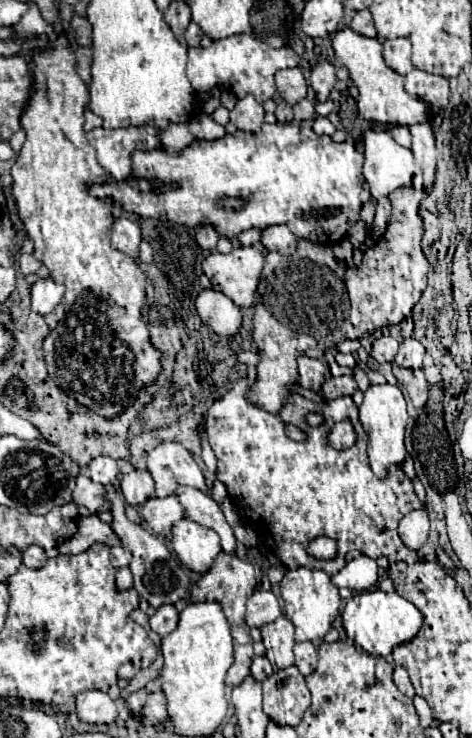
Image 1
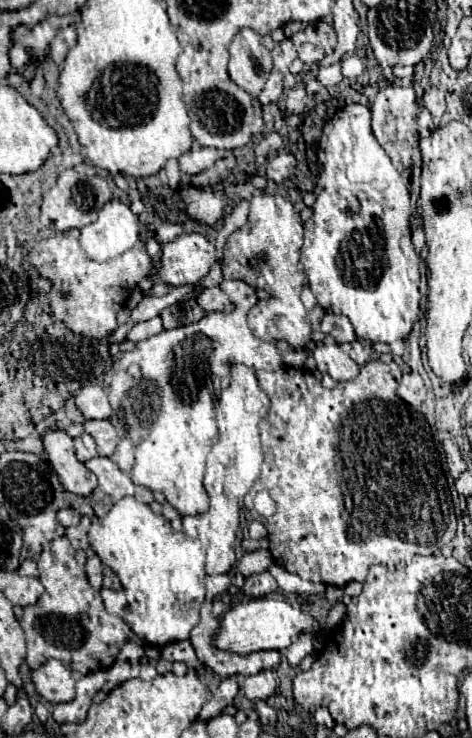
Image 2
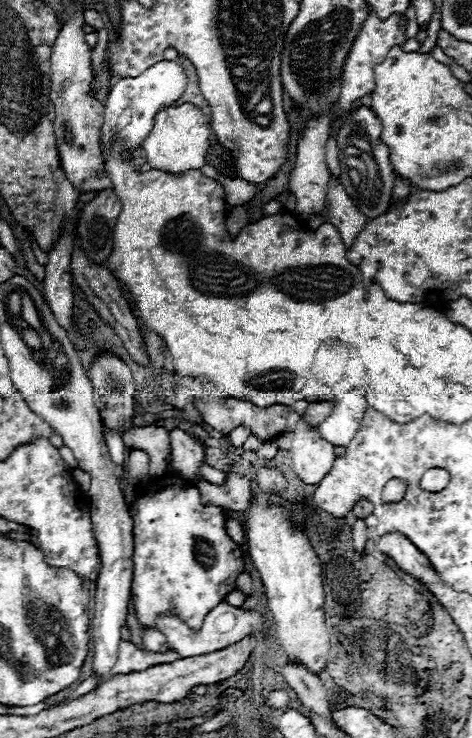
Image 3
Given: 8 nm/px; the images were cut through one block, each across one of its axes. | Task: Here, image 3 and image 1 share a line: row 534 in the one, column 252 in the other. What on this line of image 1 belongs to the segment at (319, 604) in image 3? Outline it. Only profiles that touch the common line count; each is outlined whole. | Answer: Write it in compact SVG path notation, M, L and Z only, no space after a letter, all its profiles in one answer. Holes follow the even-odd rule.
M238 246L230 254L212 252L202 262L202 270L210 278L212 288L226 294L236 306L244 308L250 308L256 302L262 266L264 256L252 246Z

